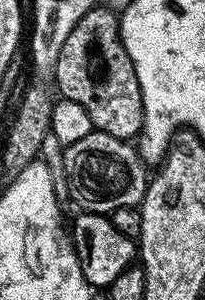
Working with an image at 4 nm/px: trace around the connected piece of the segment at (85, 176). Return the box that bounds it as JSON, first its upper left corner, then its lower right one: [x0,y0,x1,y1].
[62,129,149,216]

